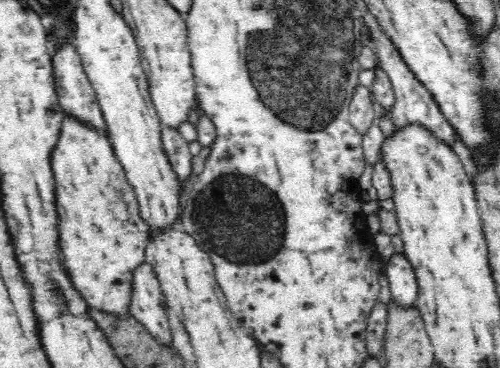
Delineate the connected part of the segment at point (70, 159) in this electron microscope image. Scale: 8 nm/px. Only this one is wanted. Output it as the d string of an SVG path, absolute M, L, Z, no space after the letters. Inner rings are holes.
M67 118L57 145L52 155L52 168L56 175L57 207L60 210L60 251L64 266L90 308L113 318L112 321L119 324L120 321L133 318L136 273L147 262L147 247L152 238L148 220L141 215L140 200L137 199L136 191L107 138L81 125L81 122Z

